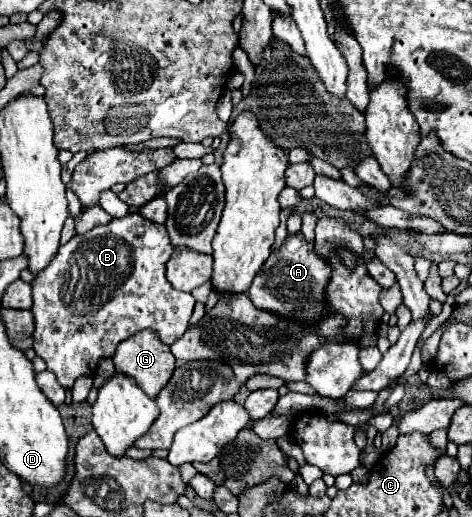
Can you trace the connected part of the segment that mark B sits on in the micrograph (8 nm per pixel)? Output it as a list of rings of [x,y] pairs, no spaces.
[[[140,214],[114,218],[106,226],[98,226],[82,236],[74,236],[52,258],[48,268],[40,272],[32,284],[34,314],[34,352],[46,362],[64,390],[72,390],[76,378],[94,376],[102,358],[112,358],[116,346],[140,330],[152,330],[166,346],[174,344],[188,330],[194,310],[192,294],[184,294],[166,280],[166,262],[172,256],[172,244],[166,226],[154,224]]]

